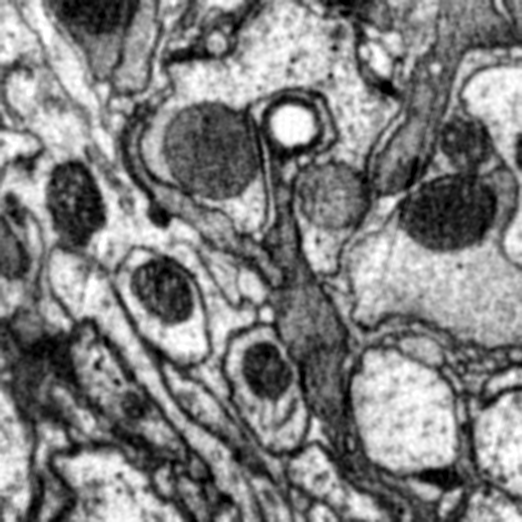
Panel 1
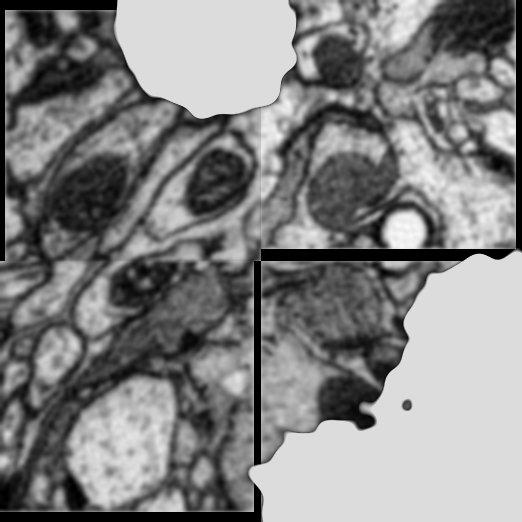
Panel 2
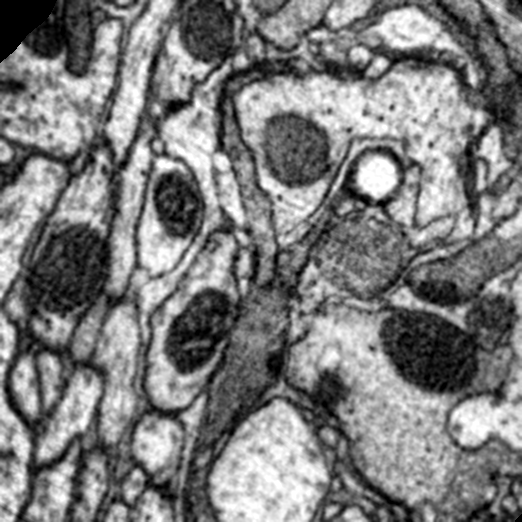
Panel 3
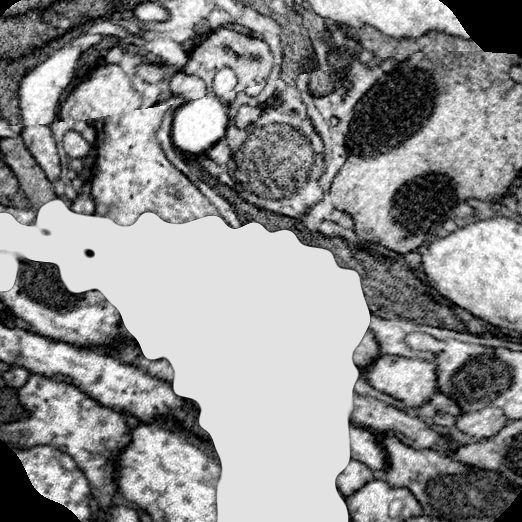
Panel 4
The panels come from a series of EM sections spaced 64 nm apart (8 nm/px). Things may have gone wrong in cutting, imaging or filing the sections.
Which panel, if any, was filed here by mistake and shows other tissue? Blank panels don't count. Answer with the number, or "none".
none

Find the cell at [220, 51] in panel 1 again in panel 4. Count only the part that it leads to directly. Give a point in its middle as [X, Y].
[75, 144]

